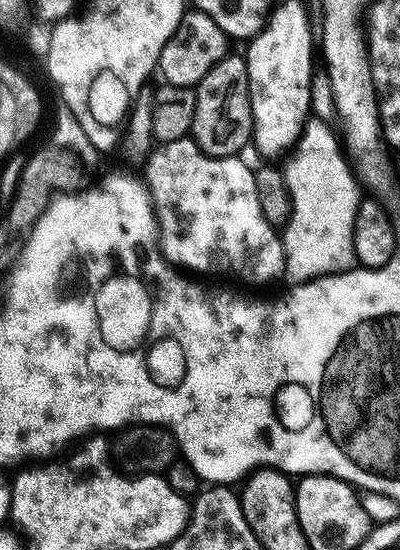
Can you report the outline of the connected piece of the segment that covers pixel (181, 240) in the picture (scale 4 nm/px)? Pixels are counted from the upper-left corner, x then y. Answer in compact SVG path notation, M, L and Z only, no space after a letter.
M187 136L153 148L142 177L156 209L158 244L164 260L192 275L213 273L264 285L283 274L284 243L262 215L253 166L240 160L244 159L206 155Z

